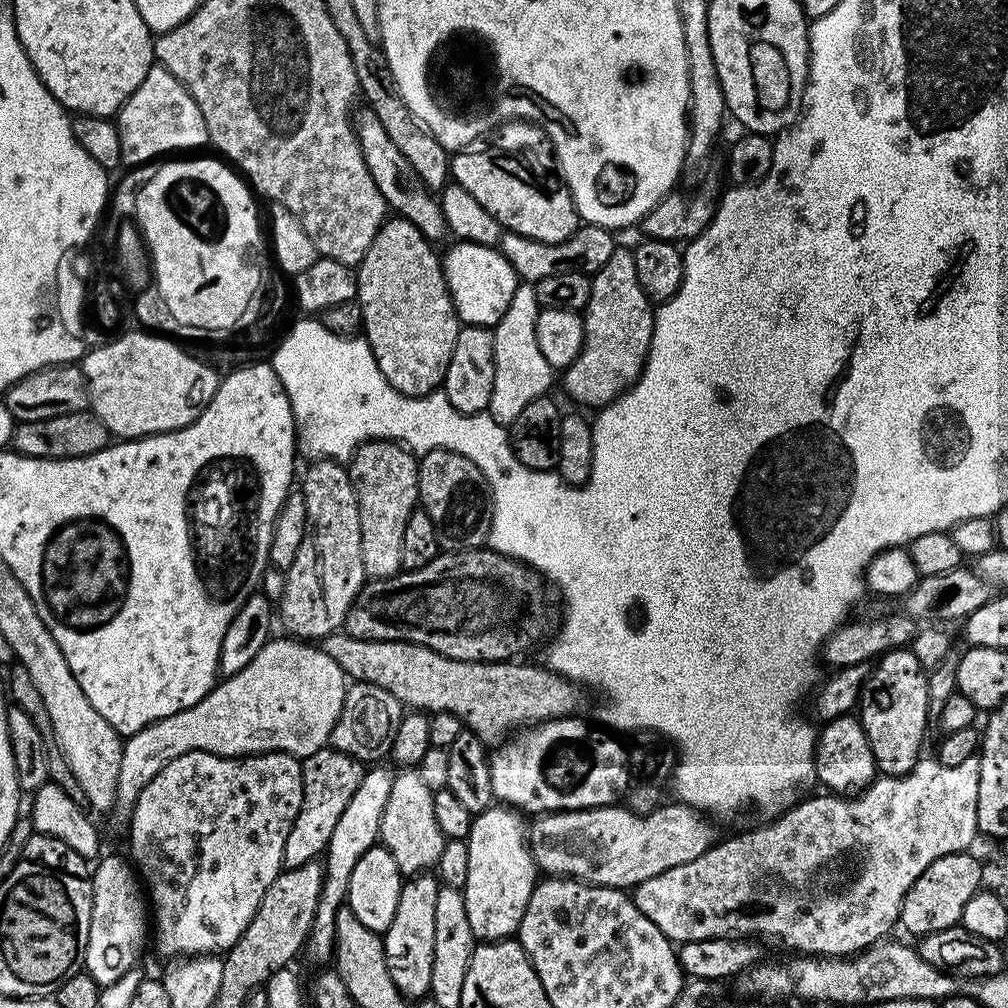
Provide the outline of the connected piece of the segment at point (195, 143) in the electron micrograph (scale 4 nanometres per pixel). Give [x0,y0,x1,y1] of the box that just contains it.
[114,66,209,164]

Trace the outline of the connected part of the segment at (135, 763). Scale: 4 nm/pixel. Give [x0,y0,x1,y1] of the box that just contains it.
[115,638,346,817]

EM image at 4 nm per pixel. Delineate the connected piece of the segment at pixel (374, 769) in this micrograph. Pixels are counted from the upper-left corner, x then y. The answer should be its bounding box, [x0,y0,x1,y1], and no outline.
[306,766,396,966]

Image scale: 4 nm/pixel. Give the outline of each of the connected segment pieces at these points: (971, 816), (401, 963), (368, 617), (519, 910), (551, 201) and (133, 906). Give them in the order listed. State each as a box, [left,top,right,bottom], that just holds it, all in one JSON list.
[[634,755,980,954],[382,874,441,1000],[343,547,562,662],[462,806,538,942],[450,147,581,244],[83,856,146,986]]

